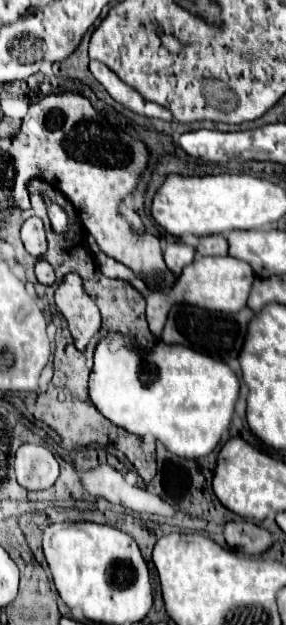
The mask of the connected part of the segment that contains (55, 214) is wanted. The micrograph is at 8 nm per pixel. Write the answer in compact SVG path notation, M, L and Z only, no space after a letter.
M49 206L47 212L49 212L49 220L51 220L51 226L53 226L55 232L69 232L69 230L71 230L71 228L69 228L67 214L65 214L63 208L59 208L59 206Z

